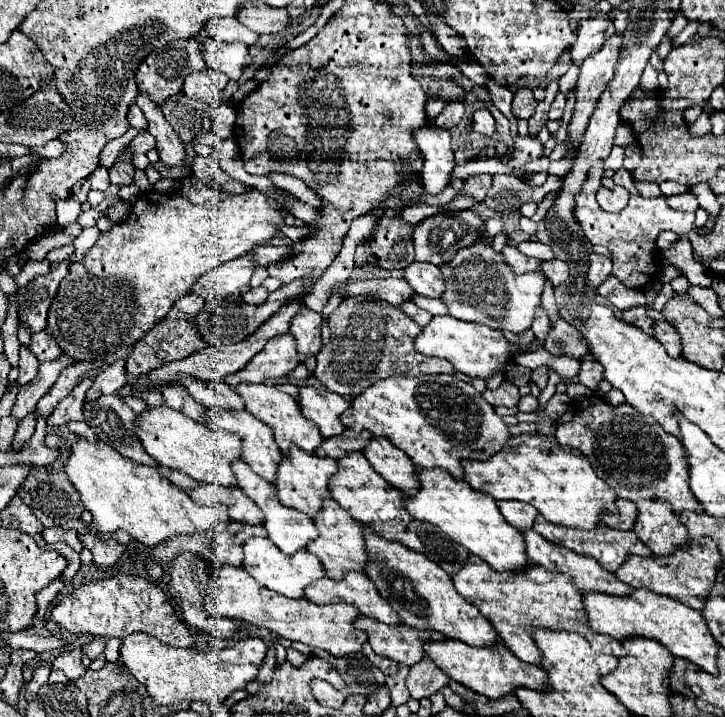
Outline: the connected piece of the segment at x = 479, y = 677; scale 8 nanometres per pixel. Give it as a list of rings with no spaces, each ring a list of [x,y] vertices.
[[[444,639],[444,641],[428,641],[424,643],[424,653],[440,667],[450,679],[462,683],[464,687],[472,689],[474,693],[486,695],[490,699],[498,699],[506,693],[512,693],[516,687],[528,687],[528,689],[550,689],[546,673],[542,667],[528,665],[514,657],[512,651],[508,651],[500,641],[490,647],[470,647],[462,641]]]

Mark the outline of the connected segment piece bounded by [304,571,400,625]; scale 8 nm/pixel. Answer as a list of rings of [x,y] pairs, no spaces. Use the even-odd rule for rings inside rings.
[[[358,571],[346,573],[346,577],[340,581],[334,581],[328,577],[316,579],[304,589],[304,593],[314,603],[344,601],[344,603],[352,603],[362,615],[368,615],[372,619],[378,619],[390,625],[400,623],[396,613],[390,609],[388,601],[380,597],[372,581],[364,573],[358,573]]]

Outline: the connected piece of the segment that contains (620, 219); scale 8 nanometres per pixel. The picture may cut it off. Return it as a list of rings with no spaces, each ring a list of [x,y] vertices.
[[[584,183],[584,189],[576,195],[576,219],[584,227],[584,233],[592,241],[592,245],[602,245],[612,253],[612,275],[616,275],[628,287],[642,289],[650,281],[650,277],[656,275],[660,265],[656,247],[658,233],[670,229],[678,235],[688,235],[690,231],[696,229],[694,213],[674,211],[666,205],[662,197],[644,199],[636,189],[630,193],[630,203],[620,213],[606,213],[596,203],[598,185],[600,183]]]

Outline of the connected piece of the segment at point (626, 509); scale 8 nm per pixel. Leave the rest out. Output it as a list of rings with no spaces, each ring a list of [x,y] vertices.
[[[616,499],[616,507],[618,511],[616,513],[604,513],[600,519],[604,525],[612,527],[612,529],[622,529],[622,531],[628,531],[632,529],[634,521],[636,521],[636,505],[632,505],[630,501],[626,499]]]

